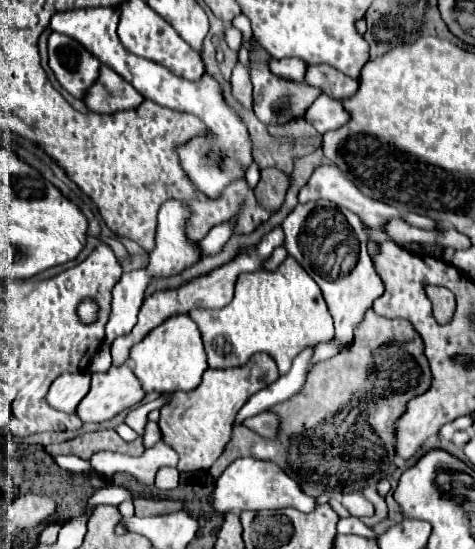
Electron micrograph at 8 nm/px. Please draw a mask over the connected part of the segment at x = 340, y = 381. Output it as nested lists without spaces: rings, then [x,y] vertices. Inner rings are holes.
[[[372,308],[356,326],[356,338],[358,342],[348,354],[318,362],[306,380],[314,354],[314,346],[308,346],[294,358],[292,368],[284,376],[256,392],[236,414],[234,426],[240,426],[246,418],[266,412],[276,404],[270,408],[280,418],[276,438],[262,438],[254,430],[234,428],[232,440],[228,442],[222,458],[216,462],[218,466],[214,466],[210,472],[214,472],[218,478],[218,474],[236,458],[256,456],[278,462],[278,466],[282,466],[286,474],[294,476],[302,490],[306,490],[310,496],[362,492],[366,486],[374,486],[382,478],[388,478],[396,470],[394,424],[406,412],[408,400],[424,394],[430,388],[430,364],[424,354],[422,338],[410,322],[382,318]],[[392,342],[398,342],[398,352],[384,352],[384,346]],[[304,382],[306,390],[302,390]],[[344,462],[346,470],[342,472]]]

